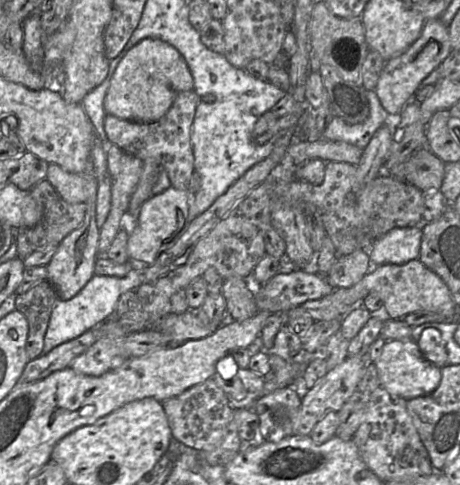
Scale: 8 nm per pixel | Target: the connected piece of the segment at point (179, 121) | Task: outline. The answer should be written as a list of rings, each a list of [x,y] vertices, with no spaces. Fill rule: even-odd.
[[[194,90],[180,92],[167,113],[159,120],[150,123],[129,121],[106,114],[104,130],[107,139],[140,159],[155,160],[168,173],[171,186],[179,190],[188,190],[194,172],[194,155],[191,145],[191,127],[194,120],[198,95]]]

